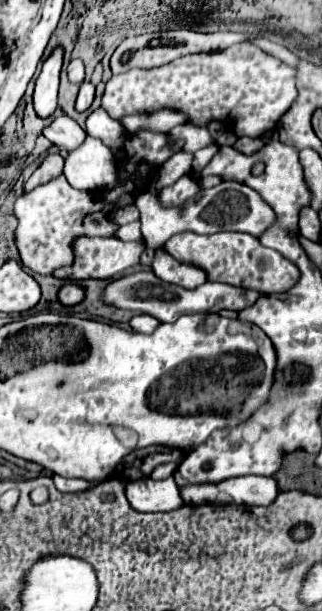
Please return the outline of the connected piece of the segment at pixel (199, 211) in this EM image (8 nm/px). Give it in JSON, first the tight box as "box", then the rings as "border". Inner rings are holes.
{"box":[137,182,273,246],"border":[[[221,182],[209,190],[203,190],[189,198],[181,208],[167,208],[161,204],[155,192],[143,192],[137,198],[137,210],[141,214],[141,232],[146,243],[164,246],[165,242],[179,232],[195,232],[195,234],[215,234],[215,232],[247,232],[247,234],[263,234],[273,222],[273,210],[259,198],[259,194],[245,184],[237,182]]]}

